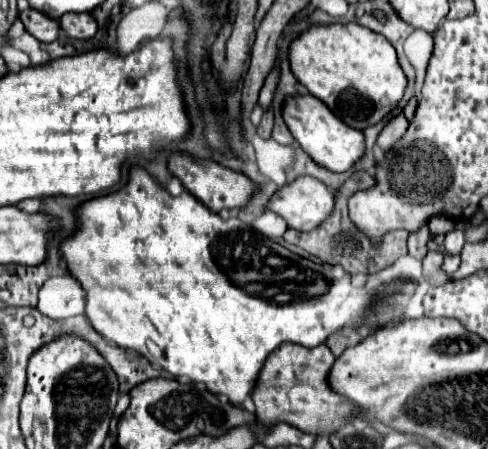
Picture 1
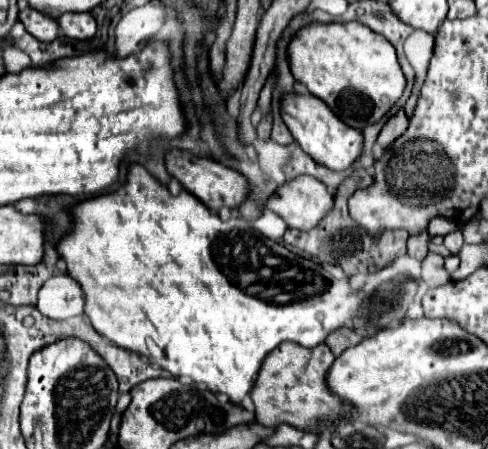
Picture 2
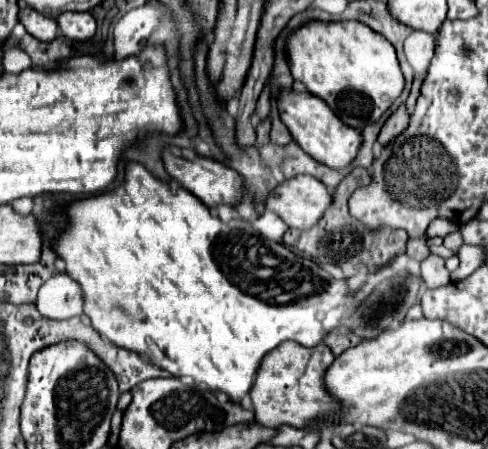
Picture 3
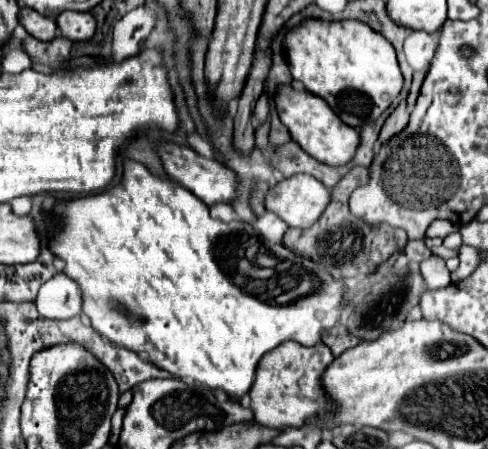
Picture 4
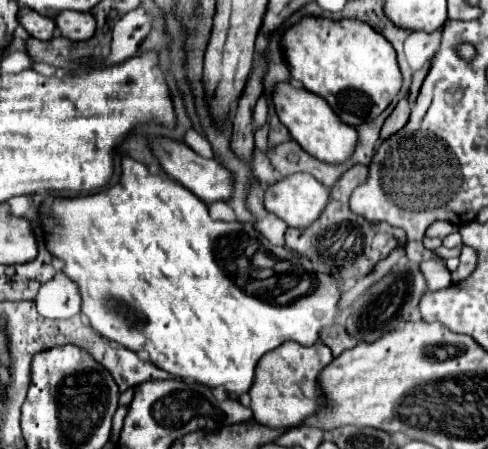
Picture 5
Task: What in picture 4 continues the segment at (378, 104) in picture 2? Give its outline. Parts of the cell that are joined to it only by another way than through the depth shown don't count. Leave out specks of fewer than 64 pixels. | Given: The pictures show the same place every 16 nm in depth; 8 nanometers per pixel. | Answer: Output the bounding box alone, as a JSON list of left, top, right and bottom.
[286,20,404,128]

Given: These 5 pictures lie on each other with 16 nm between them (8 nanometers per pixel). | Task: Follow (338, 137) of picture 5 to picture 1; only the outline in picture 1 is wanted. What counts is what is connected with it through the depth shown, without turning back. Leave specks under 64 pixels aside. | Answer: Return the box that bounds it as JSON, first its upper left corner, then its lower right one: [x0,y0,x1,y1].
[282,94,366,172]

